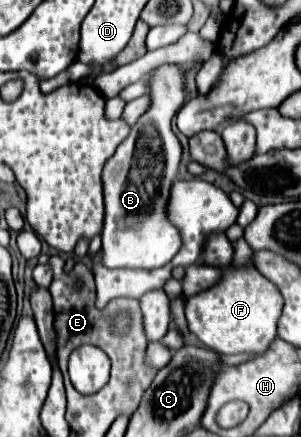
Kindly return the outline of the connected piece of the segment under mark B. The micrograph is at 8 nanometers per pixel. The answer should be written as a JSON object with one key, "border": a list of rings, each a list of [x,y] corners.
{"border":[[[161,66],[151,72],[147,80],[147,94],[151,98],[149,108],[131,126],[129,136],[117,146],[115,154],[105,162],[101,180],[105,196],[105,226],[103,226],[103,264],[107,268],[159,268],[165,266],[181,248],[179,230],[167,220],[165,208],[169,200],[171,184],[175,182],[181,144],[171,130],[173,116],[185,102],[185,72],[179,66]]]}

